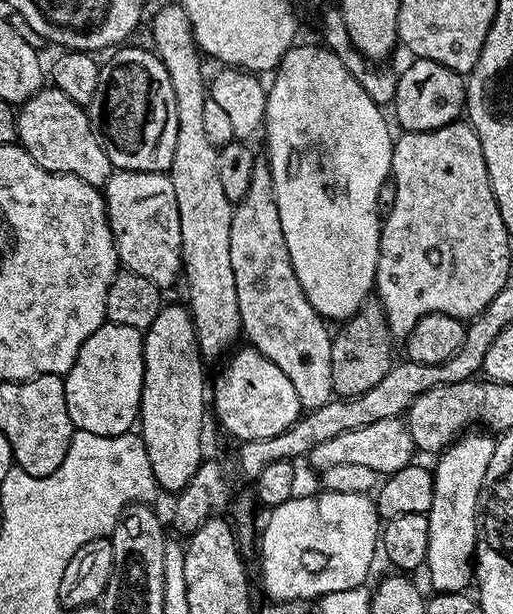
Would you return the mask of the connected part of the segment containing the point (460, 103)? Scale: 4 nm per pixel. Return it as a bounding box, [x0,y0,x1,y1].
[391,59,467,132]

